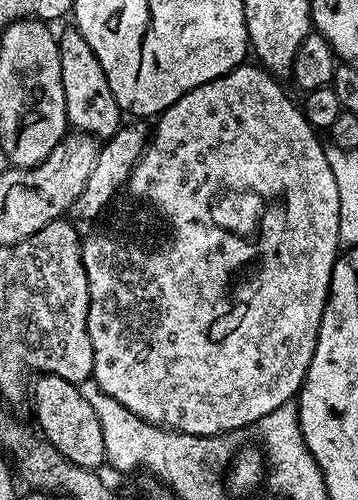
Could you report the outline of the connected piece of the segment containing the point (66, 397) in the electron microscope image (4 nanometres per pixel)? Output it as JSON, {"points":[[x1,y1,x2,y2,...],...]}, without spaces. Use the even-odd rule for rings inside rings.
{"points":[[40,375,36,388,31,388,30,399,36,406,36,423,39,434,47,439,66,461,79,467,100,469,105,466,106,445,102,442,102,427,98,425,98,413,86,397,82,397,79,386,57,375],[40,426,40,427,39,427]]}

